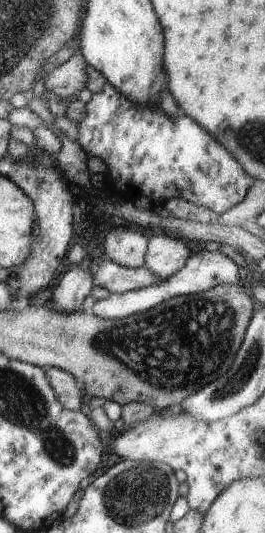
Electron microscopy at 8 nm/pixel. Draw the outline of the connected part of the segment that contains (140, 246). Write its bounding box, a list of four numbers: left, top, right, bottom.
[103,224,149,269]

